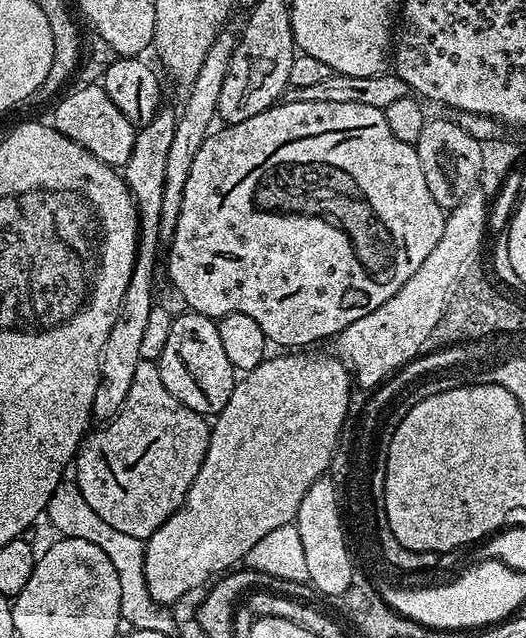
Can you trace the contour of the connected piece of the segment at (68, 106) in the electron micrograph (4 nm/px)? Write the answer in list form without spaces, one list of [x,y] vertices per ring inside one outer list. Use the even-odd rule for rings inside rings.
[[[101,85],[82,86],[71,94],[65,94],[57,99],[58,107],[52,119],[54,129],[96,155],[104,164],[115,168],[125,167],[126,161],[132,156],[136,133],[128,116],[124,116],[124,112],[120,112],[120,108],[108,100],[108,92],[104,92]]]

